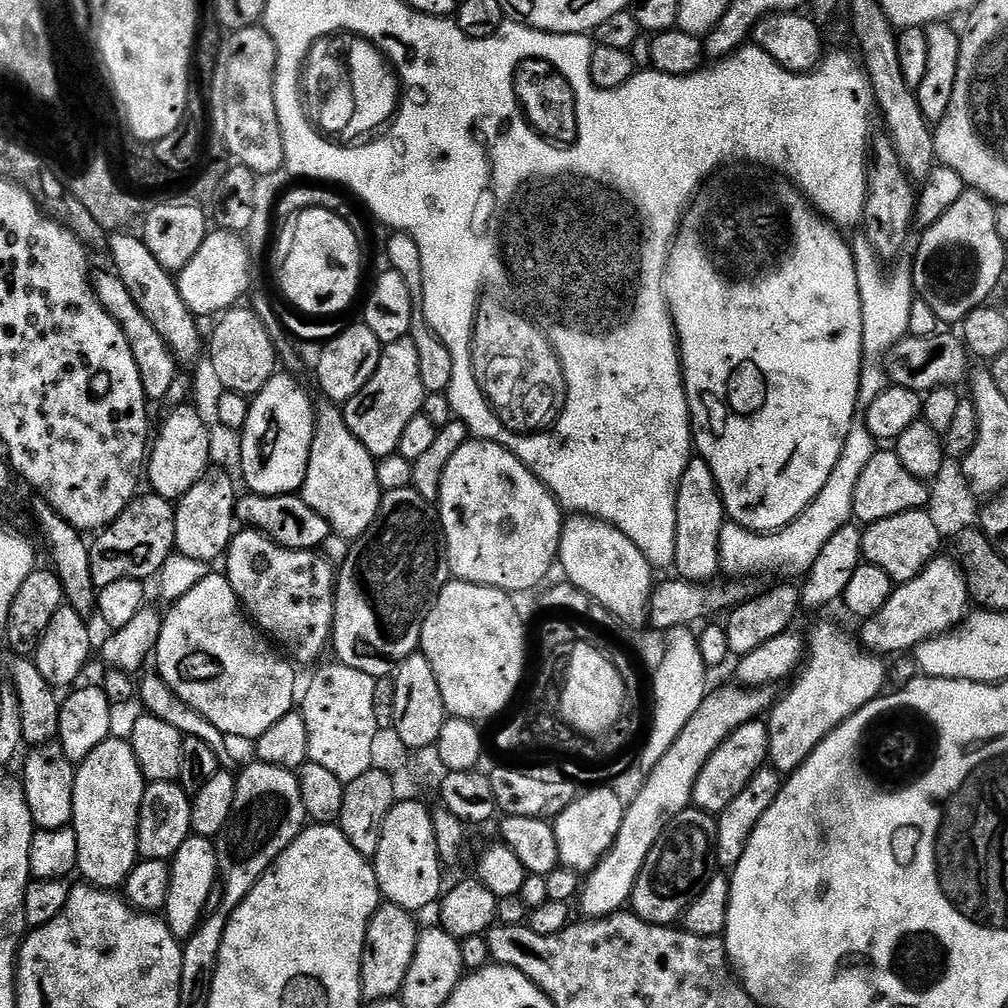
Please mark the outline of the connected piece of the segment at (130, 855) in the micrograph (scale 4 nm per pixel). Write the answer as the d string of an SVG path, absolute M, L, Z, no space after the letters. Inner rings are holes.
M127 739L101 742L76 770L71 827L78 838L79 875L94 888L116 890L135 870L140 846L138 822L146 781Z

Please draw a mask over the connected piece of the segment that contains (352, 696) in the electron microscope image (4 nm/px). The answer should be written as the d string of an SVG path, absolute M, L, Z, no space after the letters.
M333 662L333 664L322 667L313 676L305 692L304 689L302 692L300 713L305 721L308 734L309 761L325 767L345 784L368 772L374 766L376 760L376 749L380 734L377 718L374 715L374 686L376 681L375 677L368 675L366 672L360 672L360 670L350 668L350 666L342 663Z

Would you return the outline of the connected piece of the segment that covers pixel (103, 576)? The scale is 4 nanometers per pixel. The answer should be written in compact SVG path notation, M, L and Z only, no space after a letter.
M155 494L147 495L137 495L132 503L97 535L101 536L96 541L91 541L90 573L97 589L110 586L110 582L147 581L147 576L155 577L161 571L159 568L167 562L168 555L173 555L176 546L176 509L173 501Z

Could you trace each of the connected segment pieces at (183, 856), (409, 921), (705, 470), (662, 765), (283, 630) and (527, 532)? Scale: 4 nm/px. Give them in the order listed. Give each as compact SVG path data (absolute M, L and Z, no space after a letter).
M195 834L188 836L186 842L182 842L182 846L178 846L178 854L172 857L170 867L172 869L170 894L166 898L166 906L164 907L162 916L169 930L176 935L177 940L183 942L189 940L196 933L196 929L200 927L206 916L204 912L206 910L207 898L209 898L210 892L218 887L220 863L218 862L215 843L206 836Z
M381 903L372 920L368 924L366 941L366 959L364 962L364 1000L390 1000L400 995L400 989L406 982L406 974L410 970L410 962L416 949L417 917L397 904Z
M699 456L691 457L679 480L675 498L675 562L673 569L685 582L709 583L720 569L718 538L726 522L723 500L709 464Z
M733 686L724 688L721 692L709 691L705 695L702 706L686 722L682 734L662 754L652 771L644 777L644 784L638 794L627 801L622 826L614 838L612 848L591 872L587 873L578 893L580 908L588 918L609 916L612 912L621 911L631 901L634 882L658 838L664 835L666 829L677 818L683 817L685 810L692 804L692 790L698 780L698 774L706 766L718 746L726 738L730 738L744 724L753 723L756 716L767 713L773 703L774 696L768 690L753 690L751 687Z
M240 531L233 535L232 543L228 546L226 575L230 586L239 596L245 613L251 617L261 633L267 634L277 645L280 643L289 652L287 655L297 665L314 663L323 654L324 647L326 649L329 647L332 639L337 579L333 565L323 555L317 554L315 551L295 552L289 548L278 546L271 538L263 536L258 531Z
M469 439L468 443L456 451L454 458L446 466L446 470L440 479L440 498L438 501L438 524L442 529L442 548L446 553L446 564L452 567L451 575L458 580L465 580L471 584L485 584L487 588L501 588L503 592L515 594L515 592L528 592L531 588L539 589L549 579L548 571L552 564L557 563L560 551L560 529L562 527L562 509L556 502L556 497L545 488L544 483L536 477L529 468L518 459L513 452L508 451L502 444L495 444L489 440Z

